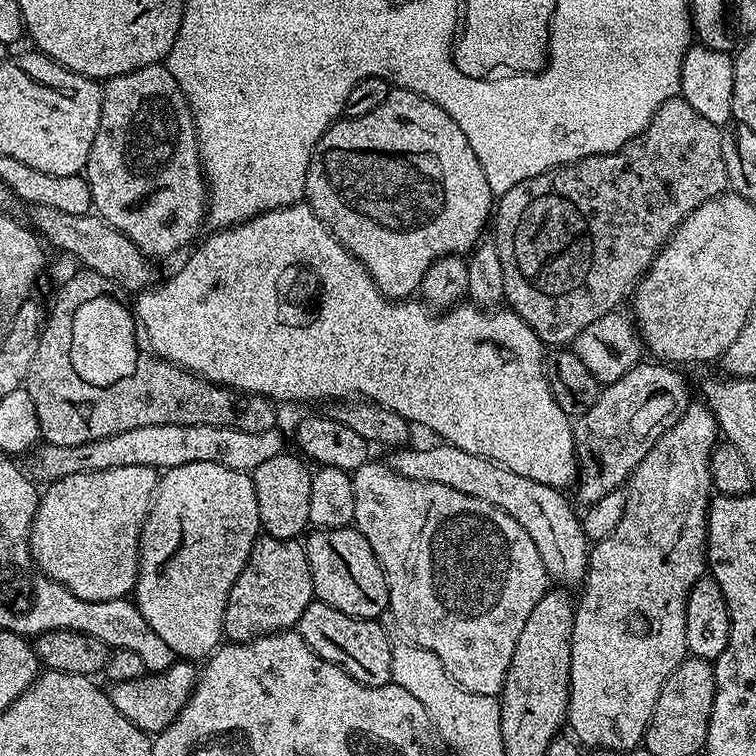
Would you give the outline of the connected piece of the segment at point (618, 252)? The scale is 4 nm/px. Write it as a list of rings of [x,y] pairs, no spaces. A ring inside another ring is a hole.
[[[677,94],[662,102],[646,130],[618,151],[551,168],[499,193],[494,208],[494,243],[502,258],[504,300],[538,334],[541,344],[571,345],[590,322],[617,311],[683,220],[707,200],[729,191],[726,158],[722,158],[723,137],[721,125],[706,122]]]

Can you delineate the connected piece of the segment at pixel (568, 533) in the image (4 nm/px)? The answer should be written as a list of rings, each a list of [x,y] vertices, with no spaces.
[[[436,442],[433,448],[412,447],[405,446],[389,451],[388,457],[386,457],[388,467],[396,471],[402,478],[450,486],[450,490],[462,490],[462,494],[470,494],[470,498],[482,498],[482,502],[490,502],[494,506],[506,510],[506,514],[510,514],[510,518],[514,518],[514,522],[518,522],[518,526],[522,526],[526,530],[526,534],[530,534],[530,538],[534,538],[534,546],[538,546],[538,554],[542,554],[542,566],[546,566],[549,581],[560,586],[579,585],[583,581],[588,567],[590,544],[585,537],[581,517],[572,509],[573,501],[571,499],[568,501],[561,489],[551,488],[542,482],[534,482],[534,478],[522,478],[522,474],[514,474],[514,470],[506,470],[506,466],[496,464],[478,454],[466,454],[466,450],[458,450],[452,444]]]

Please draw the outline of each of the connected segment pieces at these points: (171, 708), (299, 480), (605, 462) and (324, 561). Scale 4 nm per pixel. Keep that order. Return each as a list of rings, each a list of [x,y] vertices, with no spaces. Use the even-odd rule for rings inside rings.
[[[177,662],[161,672],[145,674],[133,680],[109,683],[106,691],[114,706],[118,706],[118,714],[122,714],[122,718],[134,722],[138,730],[155,734],[169,728],[174,718],[178,718],[178,714],[192,697],[197,679],[198,668],[195,663]]]
[[[281,454],[262,462],[262,466],[258,466],[250,475],[254,494],[258,498],[261,529],[274,538],[295,540],[303,537],[309,527],[310,482],[313,473],[308,472],[309,465],[299,455],[296,455],[297,457],[288,455]]]
[[[664,362],[651,363],[635,364],[618,382],[603,385],[594,406],[575,417],[572,437],[578,471],[574,489],[581,505],[593,504],[598,498],[623,489],[638,462],[650,454],[650,446],[682,418],[689,406],[688,384],[680,373],[683,371]]]
[[[356,527],[317,528],[307,533],[303,546],[310,562],[315,599],[334,606],[334,610],[342,610],[342,614],[363,620],[375,620],[388,612],[384,567],[378,562],[370,542],[366,542]]]

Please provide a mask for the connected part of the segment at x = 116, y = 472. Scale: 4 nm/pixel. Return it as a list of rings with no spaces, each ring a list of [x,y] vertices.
[[[114,466],[114,470],[94,470],[82,474],[70,474],[61,480],[53,480],[47,485],[48,489],[40,492],[40,505],[34,514],[34,522],[30,530],[30,550],[33,562],[56,583],[60,583],[68,591],[72,591],[79,599],[86,602],[110,602],[111,599],[125,598],[135,589],[138,578],[138,566],[140,565],[140,535],[144,529],[144,523],[148,517],[148,510],[152,507],[152,498],[156,495],[158,483],[157,469],[150,466]]]

